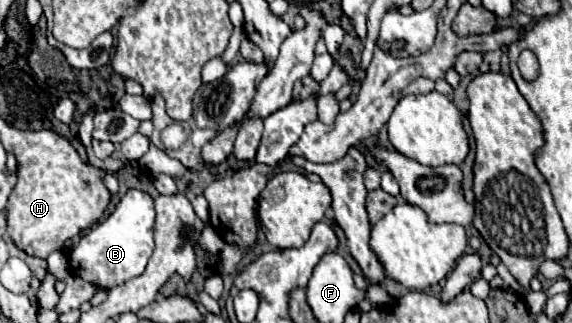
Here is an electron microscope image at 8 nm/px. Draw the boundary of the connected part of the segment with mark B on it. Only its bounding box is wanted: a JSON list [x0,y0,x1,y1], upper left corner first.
[69,189,155,289]

